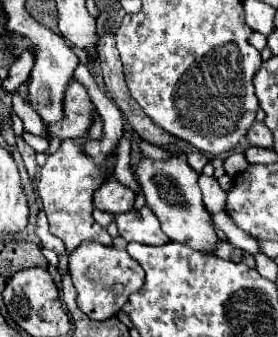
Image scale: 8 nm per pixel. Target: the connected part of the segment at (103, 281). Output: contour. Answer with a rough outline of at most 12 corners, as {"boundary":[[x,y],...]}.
{"boundary":[[84,241],[68,255],[78,307],[114,317],[144,285],[126,249]]}

